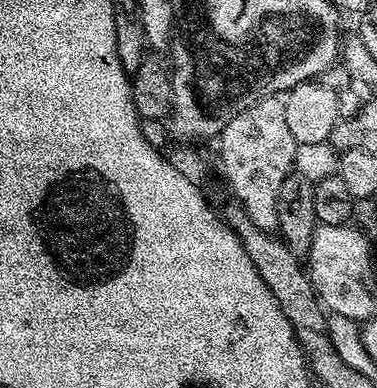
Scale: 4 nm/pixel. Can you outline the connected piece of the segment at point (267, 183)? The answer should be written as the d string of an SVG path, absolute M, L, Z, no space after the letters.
M261 98L240 116L236 116L217 139L216 145L222 153L222 174L235 194L237 205L261 230L277 231L278 213L276 196L280 196L280 184L294 170L294 157L298 142L284 120L282 98Z

